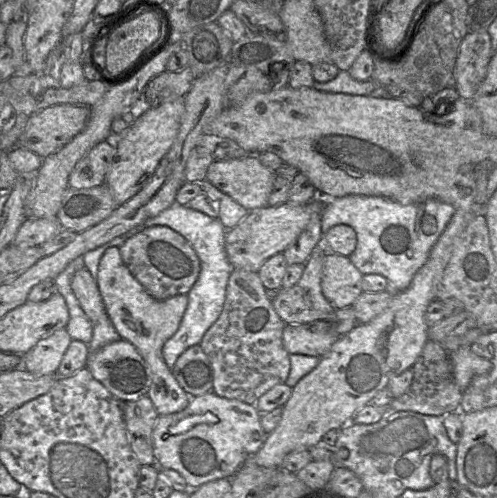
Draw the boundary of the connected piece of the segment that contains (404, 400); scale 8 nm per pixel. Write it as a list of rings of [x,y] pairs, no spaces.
[[[428,339],[413,365],[413,380],[408,390],[400,397],[394,398],[389,408],[394,411],[413,411],[423,415],[444,417],[458,411],[462,391],[456,385],[450,353],[438,342]]]

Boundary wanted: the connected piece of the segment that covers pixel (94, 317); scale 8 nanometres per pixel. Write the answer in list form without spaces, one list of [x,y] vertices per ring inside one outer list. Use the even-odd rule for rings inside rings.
[[[82,268],[74,274],[71,288],[91,322],[97,322],[105,313],[105,307],[97,282],[87,268]]]

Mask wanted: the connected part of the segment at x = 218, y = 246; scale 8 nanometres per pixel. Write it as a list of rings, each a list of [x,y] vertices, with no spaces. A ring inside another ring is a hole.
[[[175,202],[157,216],[144,221],[144,229],[157,225],[170,227],[181,234],[195,250],[201,265],[199,276],[187,293],[188,304],[179,328],[165,342],[162,348],[163,358],[167,366],[172,369],[177,358],[187,348],[200,344],[205,332],[219,318],[225,302],[228,279],[234,268],[228,259],[225,248],[227,229],[224,228],[217,218],[212,218],[187,205]]]

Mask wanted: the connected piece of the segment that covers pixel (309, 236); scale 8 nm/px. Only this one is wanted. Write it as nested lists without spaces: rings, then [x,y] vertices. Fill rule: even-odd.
[[[313,213],[306,228],[297,239],[283,251],[287,264],[305,264],[313,251],[322,244],[321,216]]]

